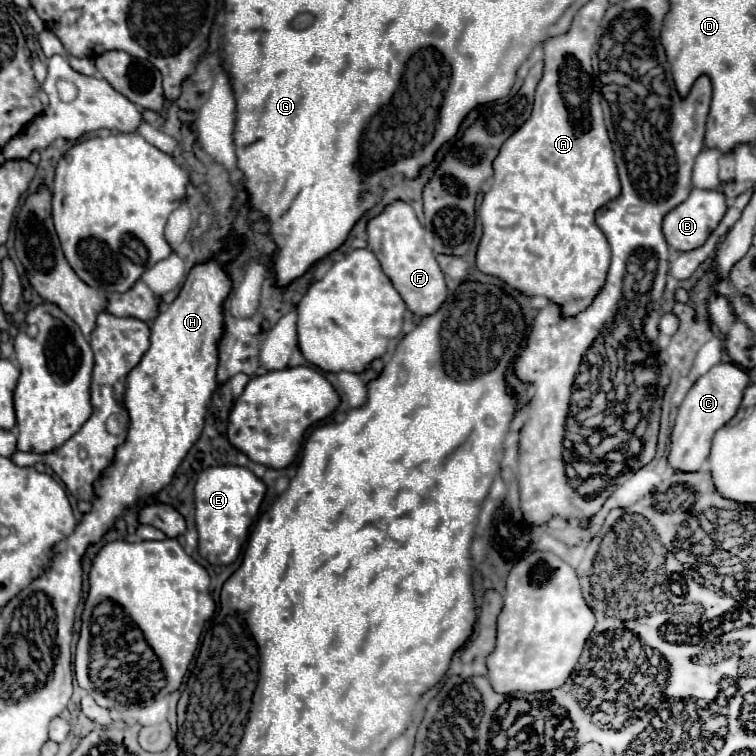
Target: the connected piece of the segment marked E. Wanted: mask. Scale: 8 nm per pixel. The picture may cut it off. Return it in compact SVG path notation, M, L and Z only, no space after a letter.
M216 466L200 474L196 482L196 526L198 526L198 552L210 564L232 564L242 544L248 540L250 526L258 516L260 504L266 494L266 484L242 466Z

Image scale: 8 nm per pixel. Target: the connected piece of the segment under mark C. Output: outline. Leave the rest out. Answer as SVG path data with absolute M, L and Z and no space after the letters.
M734 364L714 366L708 374L704 374L692 386L692 390L688 392L688 396L684 398L684 402L678 410L676 426L674 426L672 440L670 440L668 464L676 472L700 472L704 468L716 430L720 430L720 426L726 426L734 418L734 414L742 402L742 394L746 390L746 386L748 386L746 370L742 370Z

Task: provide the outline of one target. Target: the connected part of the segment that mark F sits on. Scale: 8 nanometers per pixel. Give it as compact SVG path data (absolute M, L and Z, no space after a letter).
M406 202L390 204L380 216L368 222L366 234L368 234L368 250L372 250L380 260L382 270L388 274L394 288L404 298L408 310L420 318L434 314L448 296L446 280L440 270L440 264L436 262L434 252L424 240L424 228L418 222L412 206Z

